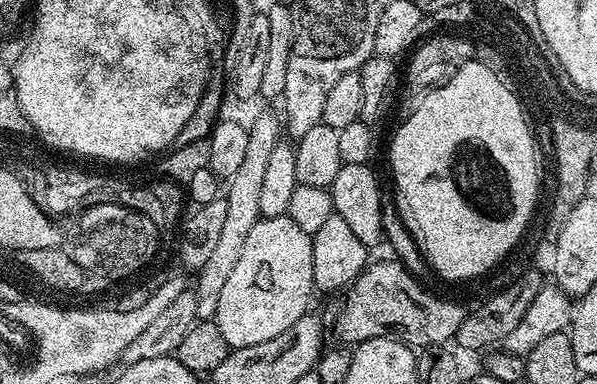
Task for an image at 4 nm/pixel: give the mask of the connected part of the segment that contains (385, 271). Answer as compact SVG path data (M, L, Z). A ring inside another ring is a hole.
M373 260L343 294L344 302L336 317L336 337L340 340L337 342L355 347L366 339L396 337L413 347L447 346L455 338L458 327L462 327L465 306L427 293L401 261L389 260Z

